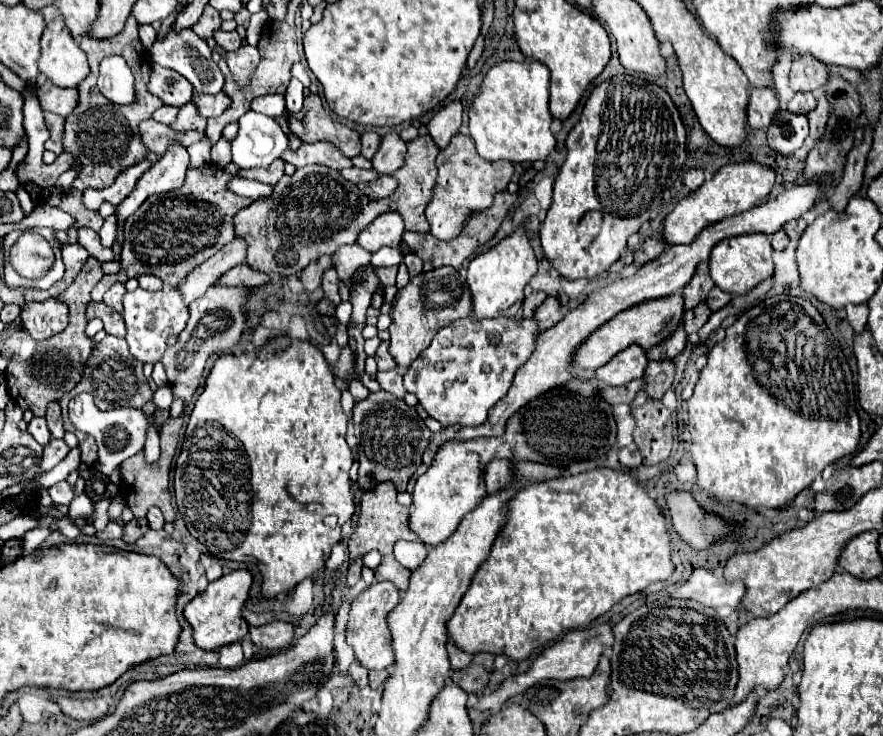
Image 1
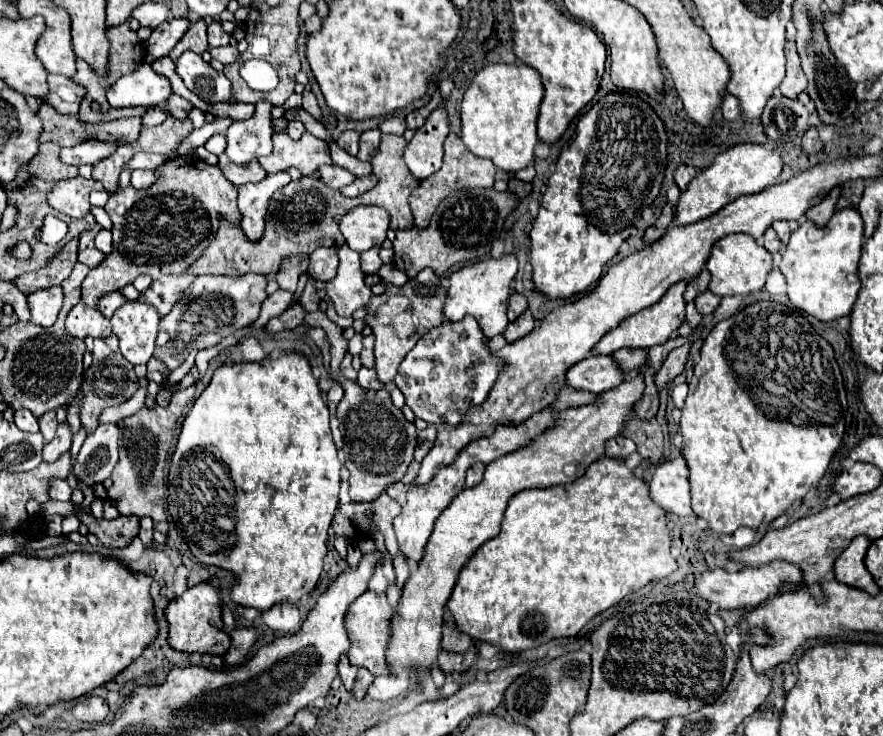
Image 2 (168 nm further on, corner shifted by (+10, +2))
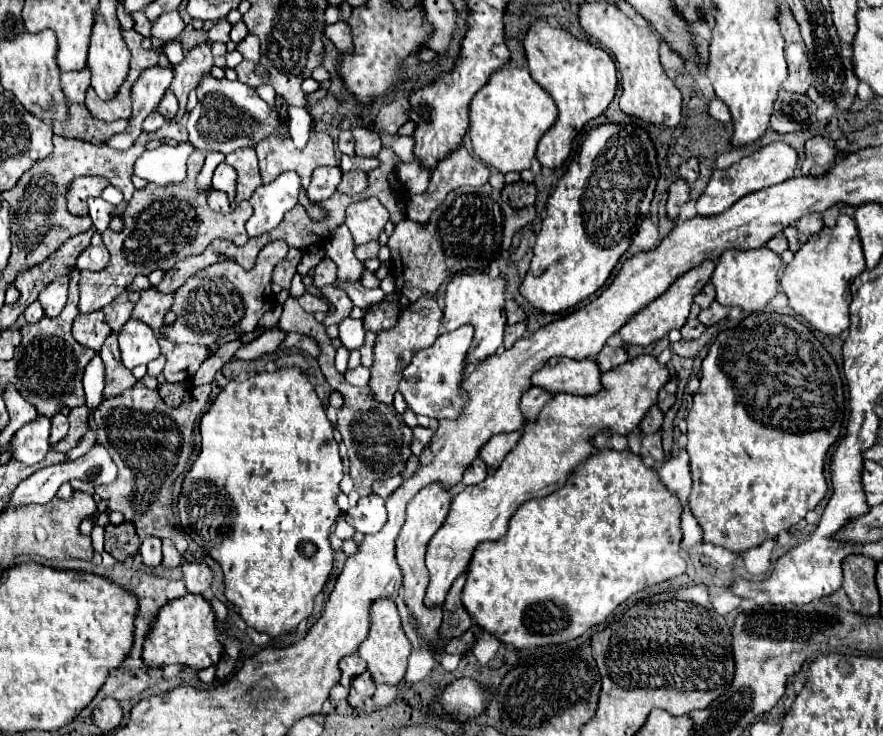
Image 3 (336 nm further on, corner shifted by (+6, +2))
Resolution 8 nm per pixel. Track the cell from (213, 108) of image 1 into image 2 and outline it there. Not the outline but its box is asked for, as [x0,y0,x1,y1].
[166,95,192,119]

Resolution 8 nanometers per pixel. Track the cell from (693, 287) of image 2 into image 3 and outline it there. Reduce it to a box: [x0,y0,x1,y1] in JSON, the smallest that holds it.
[694,283,714,309]

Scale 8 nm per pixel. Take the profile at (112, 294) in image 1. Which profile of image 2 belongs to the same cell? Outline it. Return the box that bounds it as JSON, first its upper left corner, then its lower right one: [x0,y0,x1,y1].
[98,291,126,319]

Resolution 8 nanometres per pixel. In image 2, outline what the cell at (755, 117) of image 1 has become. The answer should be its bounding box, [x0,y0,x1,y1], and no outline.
[720,95,740,121]

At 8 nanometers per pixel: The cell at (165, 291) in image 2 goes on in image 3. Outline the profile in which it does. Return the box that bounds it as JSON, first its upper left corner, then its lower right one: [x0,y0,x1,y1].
[132,287,174,333]

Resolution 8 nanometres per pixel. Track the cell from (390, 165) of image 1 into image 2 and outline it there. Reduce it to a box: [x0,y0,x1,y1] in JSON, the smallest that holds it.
[358,129,380,161]

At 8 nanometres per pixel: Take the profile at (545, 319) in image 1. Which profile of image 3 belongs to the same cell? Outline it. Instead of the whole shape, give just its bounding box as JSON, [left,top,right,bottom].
[504,321,526,349]

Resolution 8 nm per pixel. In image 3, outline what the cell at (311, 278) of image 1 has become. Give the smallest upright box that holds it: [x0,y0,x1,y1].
[272,247,302,289]

